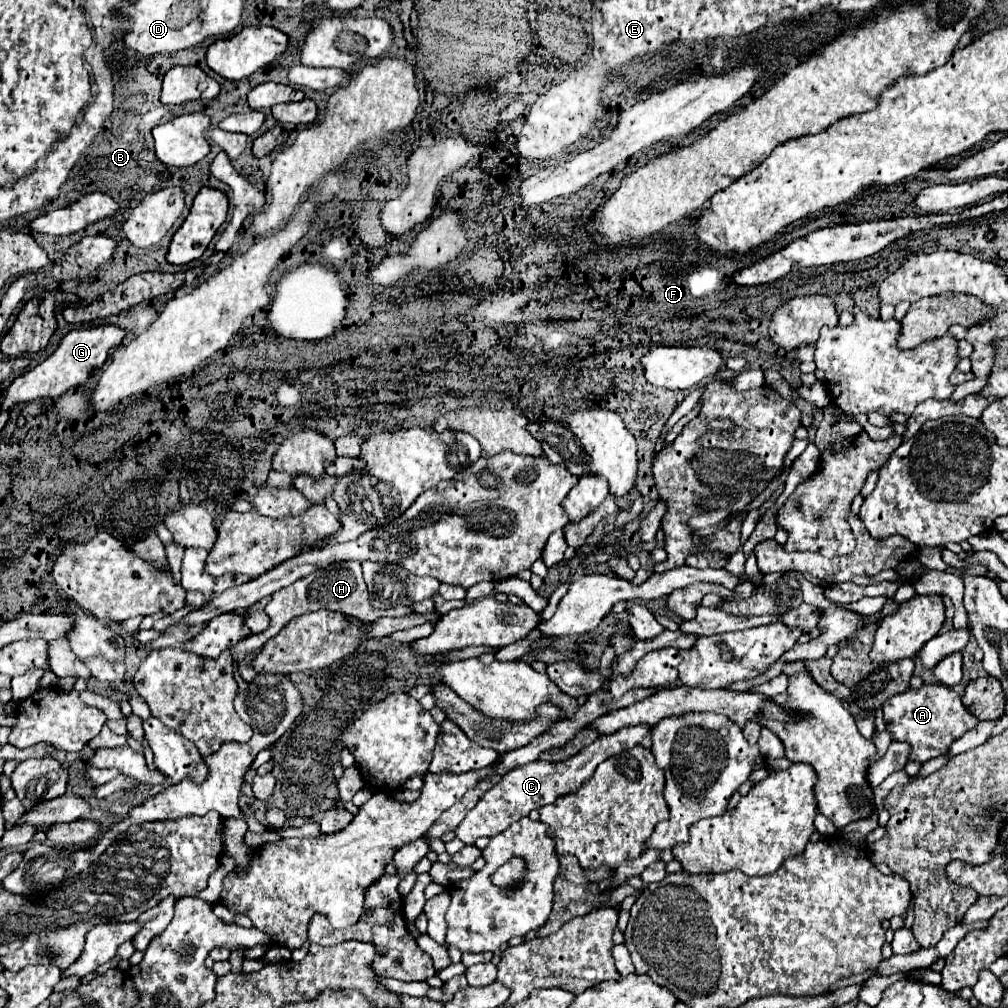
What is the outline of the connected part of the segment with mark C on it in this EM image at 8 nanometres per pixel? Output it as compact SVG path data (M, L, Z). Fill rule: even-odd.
M639 723L639 725L631 725L631 727L623 727L611 735L601 735L595 743L591 743L589 747L585 747L583 751L579 751L575 757L563 761L563 763L547 763L547 761L533 761L521 767L511 769L509 773L505 773L505 777L499 781L499 785L493 785L479 801L477 805L465 815L465 819L459 823L459 827L455 829L455 835L465 843L465 845L473 845L475 839L479 837L493 837L499 835L501 831L505 831L511 823L519 821L521 817L529 815L529 811L533 811L535 807L543 807L547 803L553 803L557 797L567 795L567 793L575 793L577 789L581 789L583 783L587 783L597 765L601 761L605 761L607 757L613 757L617 753L629 751L635 745L641 743L641 739L651 731L649 725Z

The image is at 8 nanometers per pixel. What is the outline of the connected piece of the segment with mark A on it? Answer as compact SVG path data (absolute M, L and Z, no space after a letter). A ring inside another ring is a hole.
M923 685L921 689L909 689L907 693L891 697L891 701L883 705L883 719L895 741L911 743L909 759L919 763L943 755L943 749L947 749L955 737L961 737L967 729L973 729L979 723L977 717L965 709L961 697L945 685Z

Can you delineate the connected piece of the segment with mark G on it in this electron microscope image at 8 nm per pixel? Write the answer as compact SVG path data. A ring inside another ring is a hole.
M99 325L99 327L77 329L77 331L67 333L61 339L61 343L53 355L49 355L43 363L39 363L37 367L33 367L25 375L19 375L9 385L1 409L9 411L19 403L37 401L37 399L57 399L63 393L67 393L69 389L75 389L83 383L87 383L89 377L93 375L93 371L97 371L107 361L109 351L121 345L123 337L125 337L125 331L115 327L115 325Z

